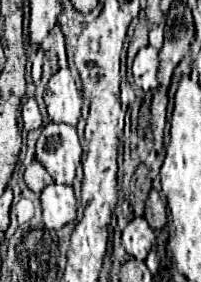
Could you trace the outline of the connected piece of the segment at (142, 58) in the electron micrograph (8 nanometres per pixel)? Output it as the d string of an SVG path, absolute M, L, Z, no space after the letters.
M151 45L141 47L139 53L133 59L133 79L135 79L135 85L139 85L143 91L157 89L159 87L157 69L159 69L157 49L153 49Z

